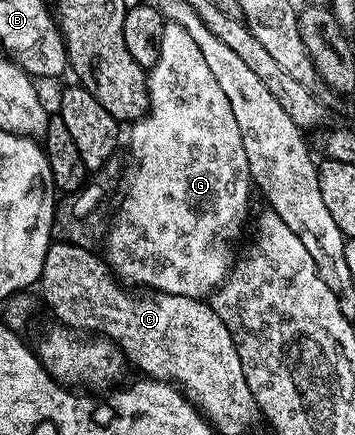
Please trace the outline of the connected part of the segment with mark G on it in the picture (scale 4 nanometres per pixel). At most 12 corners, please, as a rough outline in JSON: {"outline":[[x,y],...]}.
{"outline":[[167,22],[129,127],[105,261],[209,299],[248,159],[203,53]]}

